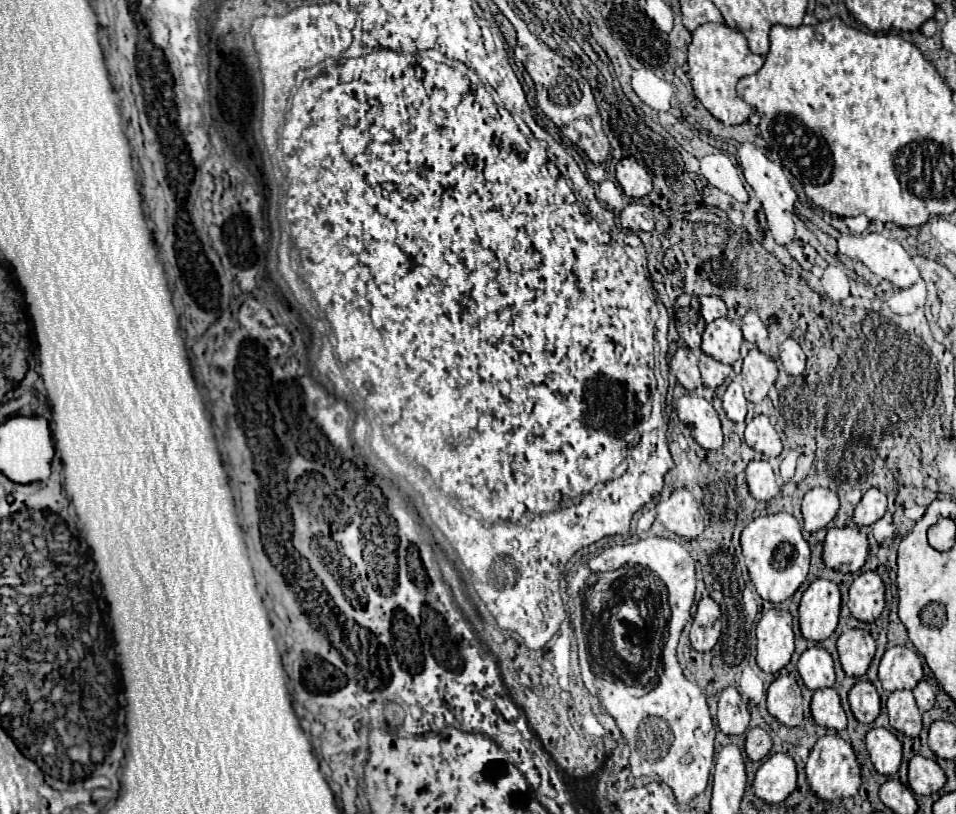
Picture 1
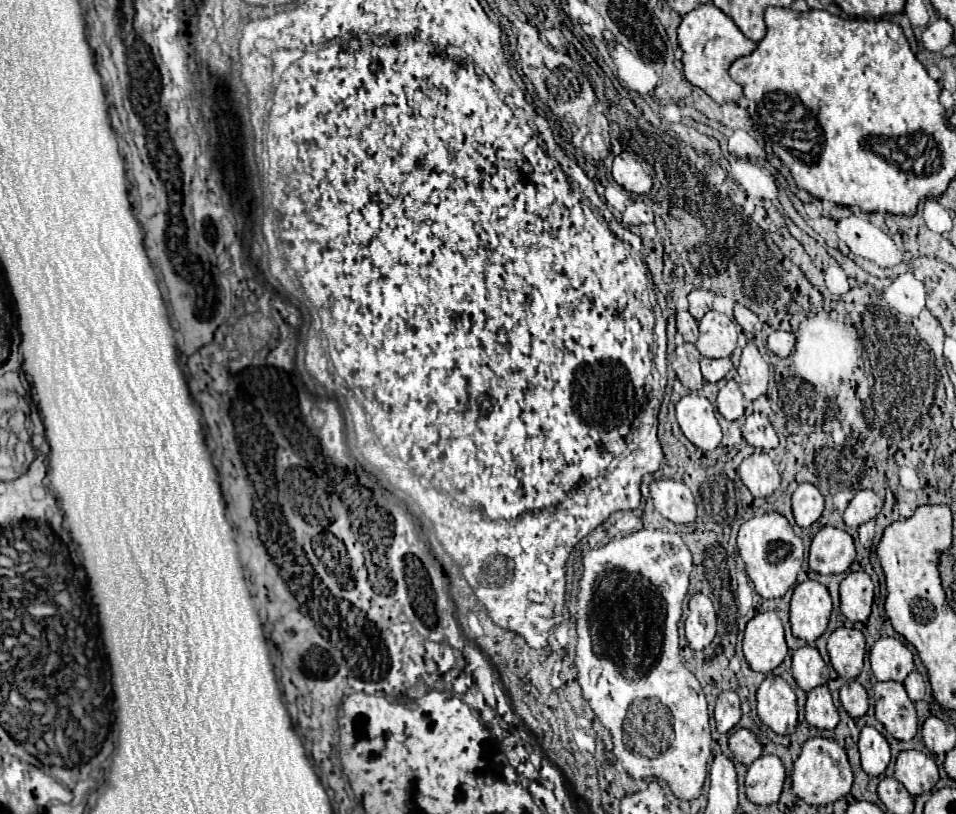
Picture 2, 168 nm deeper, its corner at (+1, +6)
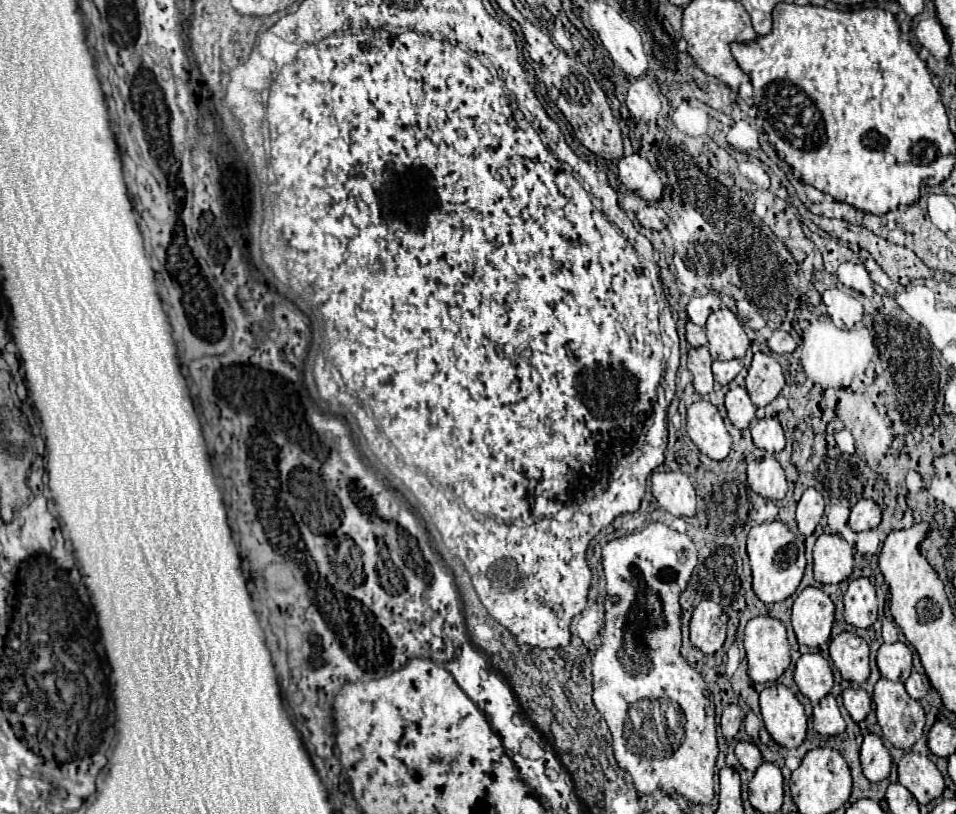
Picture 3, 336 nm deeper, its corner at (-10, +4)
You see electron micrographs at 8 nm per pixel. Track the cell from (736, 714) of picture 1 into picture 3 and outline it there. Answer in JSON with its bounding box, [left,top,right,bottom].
[721,705,741,741]

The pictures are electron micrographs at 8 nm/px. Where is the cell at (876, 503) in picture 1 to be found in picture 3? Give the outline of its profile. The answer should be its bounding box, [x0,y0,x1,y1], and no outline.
[849,499,881,531]

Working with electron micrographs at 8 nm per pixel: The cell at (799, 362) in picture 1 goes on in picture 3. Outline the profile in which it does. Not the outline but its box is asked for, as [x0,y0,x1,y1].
[767,331,797,355]

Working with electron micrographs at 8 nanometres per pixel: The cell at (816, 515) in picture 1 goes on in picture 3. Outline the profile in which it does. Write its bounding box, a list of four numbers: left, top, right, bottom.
[795,487,823,535]

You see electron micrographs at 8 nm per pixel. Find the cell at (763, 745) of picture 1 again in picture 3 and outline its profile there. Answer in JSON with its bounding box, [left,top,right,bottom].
[735,741,763,771]

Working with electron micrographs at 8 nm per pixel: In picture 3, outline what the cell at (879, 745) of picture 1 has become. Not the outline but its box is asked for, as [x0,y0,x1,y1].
[861,733,891,783]

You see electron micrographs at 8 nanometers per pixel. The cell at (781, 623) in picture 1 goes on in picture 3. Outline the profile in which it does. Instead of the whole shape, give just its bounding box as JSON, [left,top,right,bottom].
[745,617,789,683]

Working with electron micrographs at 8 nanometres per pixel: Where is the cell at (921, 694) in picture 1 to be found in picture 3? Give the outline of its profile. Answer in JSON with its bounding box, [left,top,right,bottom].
[905,671,927,699]

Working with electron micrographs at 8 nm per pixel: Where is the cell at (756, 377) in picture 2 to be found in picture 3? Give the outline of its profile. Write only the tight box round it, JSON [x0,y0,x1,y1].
[745,353,785,407]

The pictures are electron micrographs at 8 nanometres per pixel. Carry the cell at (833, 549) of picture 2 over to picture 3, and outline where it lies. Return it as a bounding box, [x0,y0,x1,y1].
[813,535,853,583]

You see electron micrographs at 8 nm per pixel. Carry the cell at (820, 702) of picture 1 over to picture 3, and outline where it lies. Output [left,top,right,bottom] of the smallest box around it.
[813,695,845,737]

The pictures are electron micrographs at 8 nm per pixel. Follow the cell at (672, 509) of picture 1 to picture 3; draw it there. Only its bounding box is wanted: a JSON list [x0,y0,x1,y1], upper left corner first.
[651,471,697,517]

